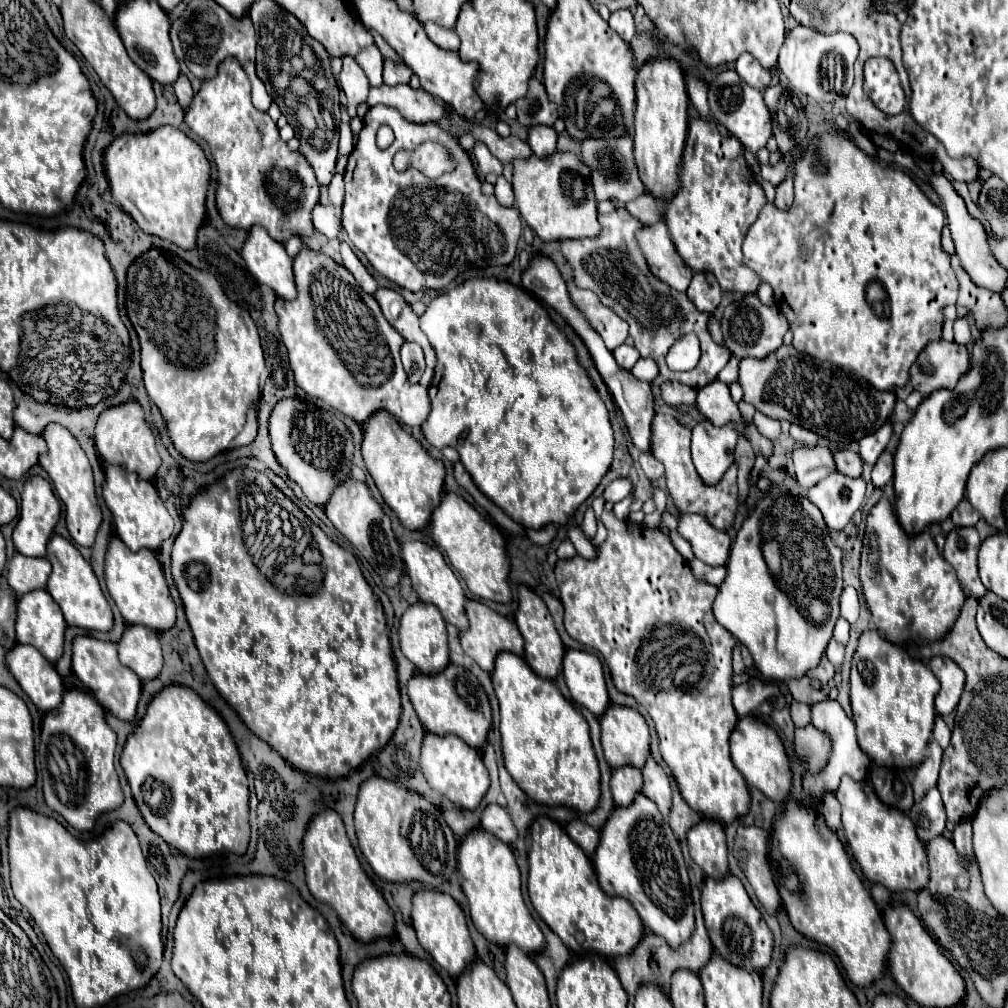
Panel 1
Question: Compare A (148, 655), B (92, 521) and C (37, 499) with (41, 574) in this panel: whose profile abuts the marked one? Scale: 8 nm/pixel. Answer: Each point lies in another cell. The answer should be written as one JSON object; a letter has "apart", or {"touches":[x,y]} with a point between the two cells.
{"A":"apart","B":"apart","C":{"touches":[29,555]}}

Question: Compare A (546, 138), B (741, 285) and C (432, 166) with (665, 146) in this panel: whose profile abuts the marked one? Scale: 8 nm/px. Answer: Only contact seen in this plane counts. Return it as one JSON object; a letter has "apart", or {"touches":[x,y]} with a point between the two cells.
{"A":"apart","B":{"touches":[676,190]},"C":"apart"}

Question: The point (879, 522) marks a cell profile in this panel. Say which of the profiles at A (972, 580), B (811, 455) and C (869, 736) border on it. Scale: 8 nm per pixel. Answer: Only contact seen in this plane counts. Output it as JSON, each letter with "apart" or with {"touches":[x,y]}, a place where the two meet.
{"A":{"touches":[955,574]},"B":"apart","C":{"touches":[889,640]}}

